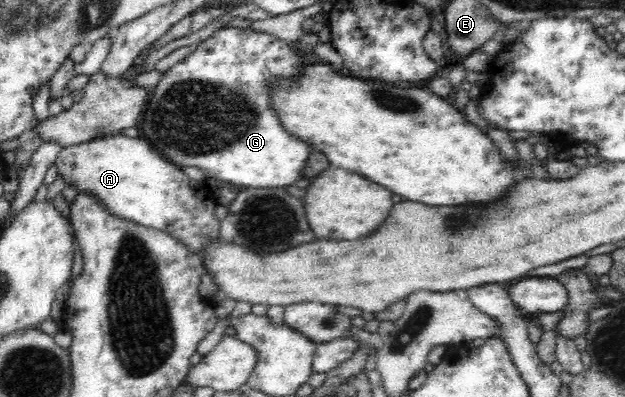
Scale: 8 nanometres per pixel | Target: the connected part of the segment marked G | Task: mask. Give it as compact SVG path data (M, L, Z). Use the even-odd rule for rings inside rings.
M222 27L213 35L205 36L196 50L163 72L138 125L139 130L142 128L140 136L154 144L171 163L180 167L196 166L216 180L250 188L292 186L302 177L302 168L306 166L312 146L282 127L278 113L270 106L267 86L278 80L298 80L304 68L300 55L294 54L288 43L274 34Z

